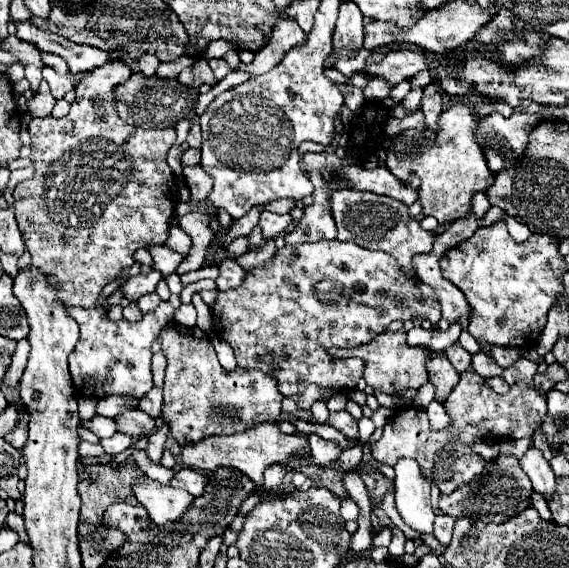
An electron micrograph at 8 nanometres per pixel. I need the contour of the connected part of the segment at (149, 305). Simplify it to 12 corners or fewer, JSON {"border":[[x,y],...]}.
{"border":[[145,294],[137,300],[141,312],[155,312],[161,298]]}

